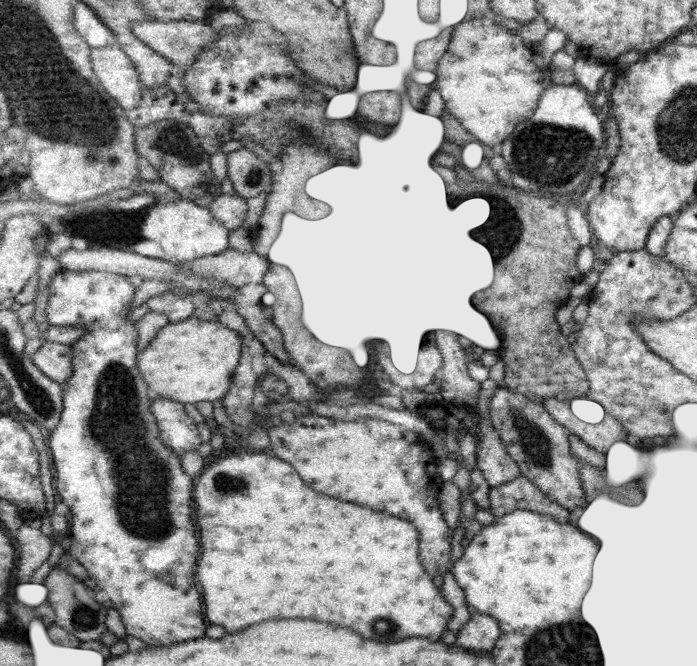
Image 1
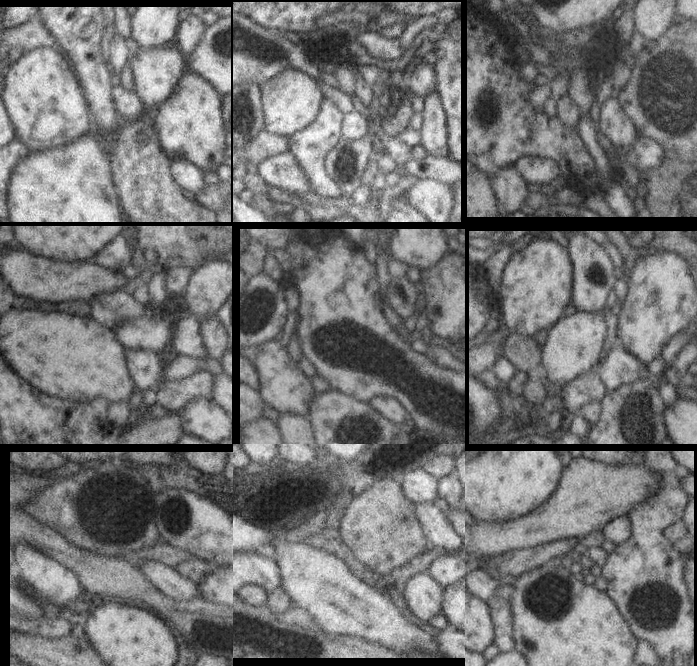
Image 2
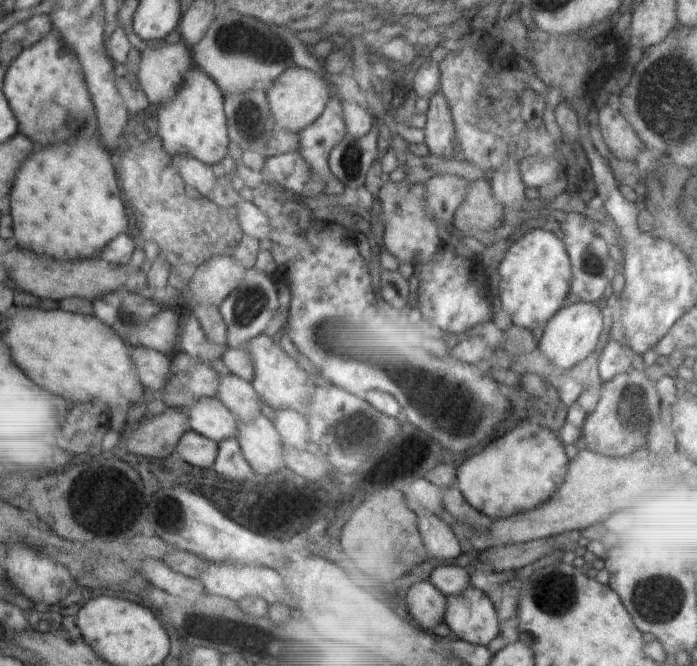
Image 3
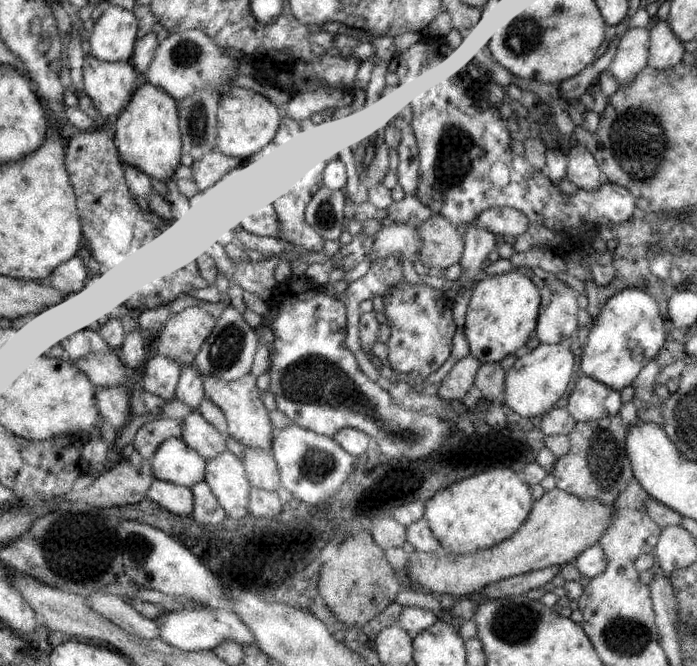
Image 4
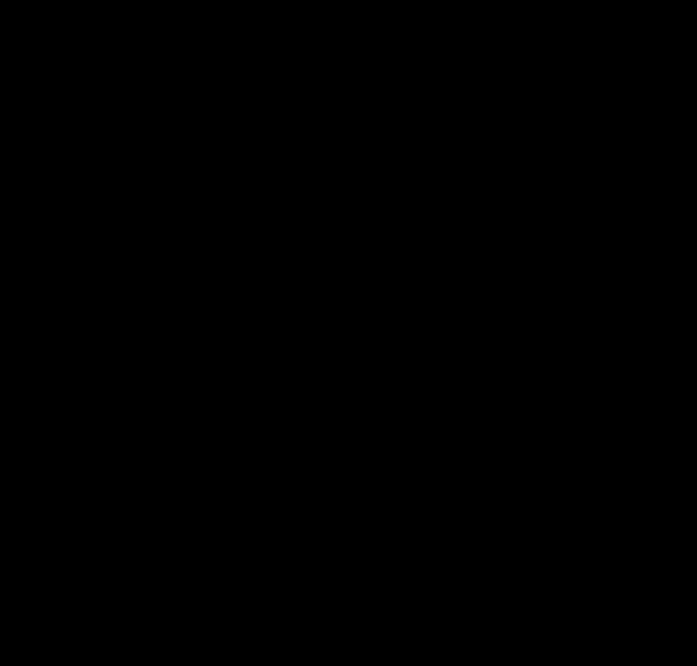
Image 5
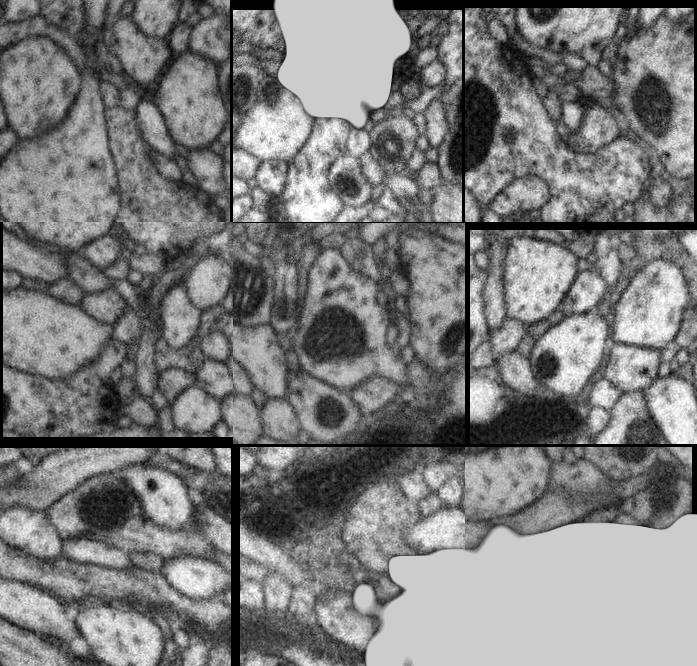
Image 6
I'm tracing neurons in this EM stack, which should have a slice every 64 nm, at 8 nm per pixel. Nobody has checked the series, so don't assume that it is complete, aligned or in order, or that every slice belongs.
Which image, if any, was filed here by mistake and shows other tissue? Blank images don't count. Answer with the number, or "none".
1

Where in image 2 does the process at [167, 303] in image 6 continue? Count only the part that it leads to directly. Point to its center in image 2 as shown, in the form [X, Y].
[187, 341]

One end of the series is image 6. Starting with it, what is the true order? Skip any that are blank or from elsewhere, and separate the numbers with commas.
6, 4, 2, 3

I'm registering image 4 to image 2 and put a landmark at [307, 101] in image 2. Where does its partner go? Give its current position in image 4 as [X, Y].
[266, 119]

